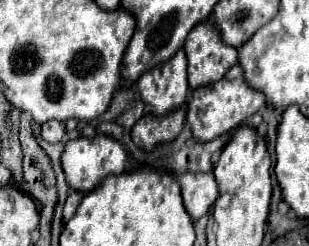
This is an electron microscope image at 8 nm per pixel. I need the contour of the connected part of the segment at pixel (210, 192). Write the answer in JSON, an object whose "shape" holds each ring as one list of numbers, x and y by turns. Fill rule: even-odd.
{"shape":[[212,171,198,173,198,175,182,173,178,175,178,181,182,187,184,207,190,213,190,217,196,221,202,215,206,215,218,199,218,185]]}

